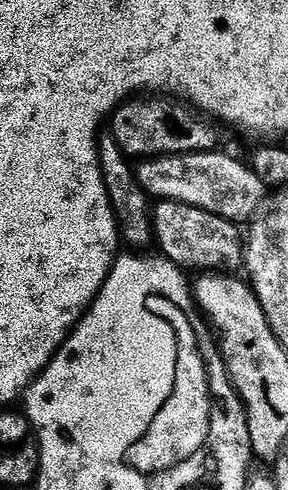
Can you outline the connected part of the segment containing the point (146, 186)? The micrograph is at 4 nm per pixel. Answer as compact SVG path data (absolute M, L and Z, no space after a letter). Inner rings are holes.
M222 152L181 153L147 158L137 166L138 182L151 198L182 202L237 225L249 224L267 206L269 188L260 181L260 177L257 177L247 162Z

